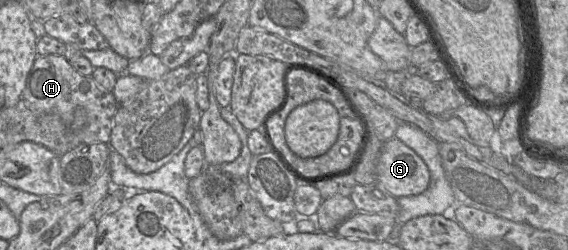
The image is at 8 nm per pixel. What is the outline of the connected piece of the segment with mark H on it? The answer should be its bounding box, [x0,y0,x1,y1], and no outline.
[22,56,119,149]

